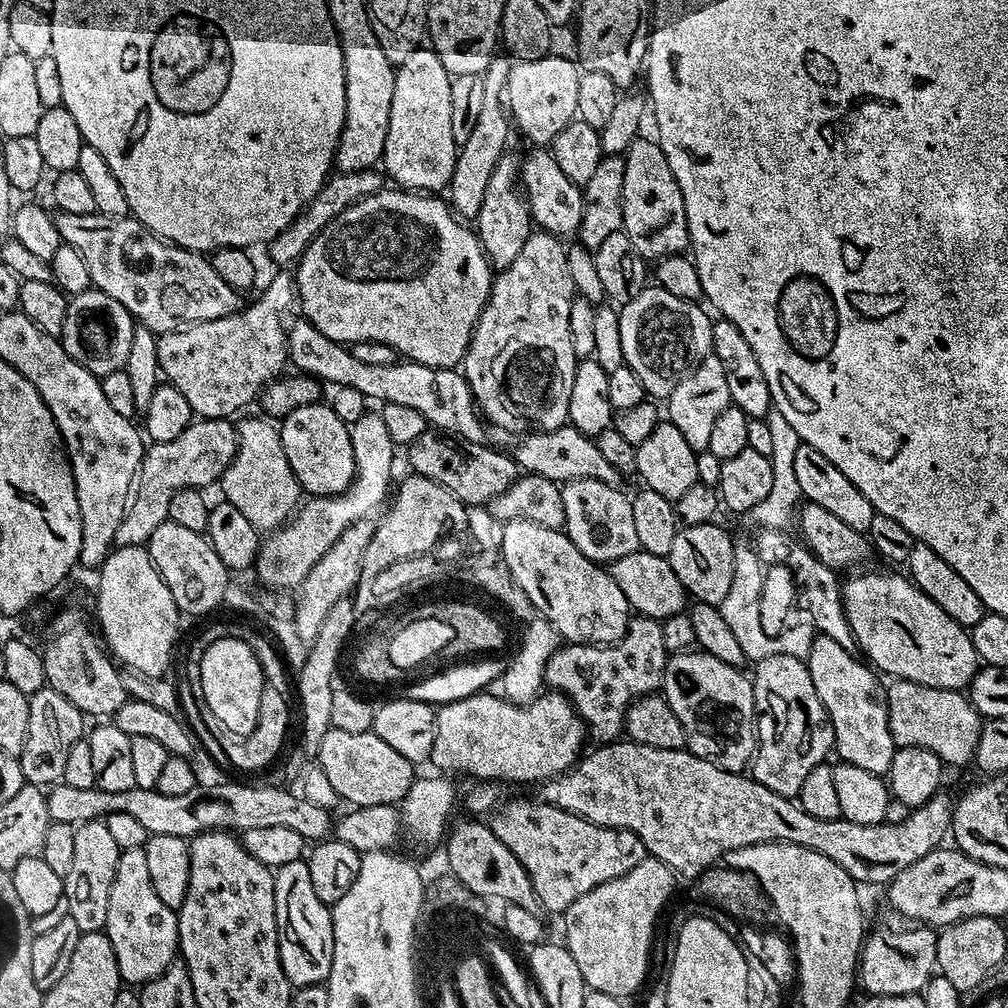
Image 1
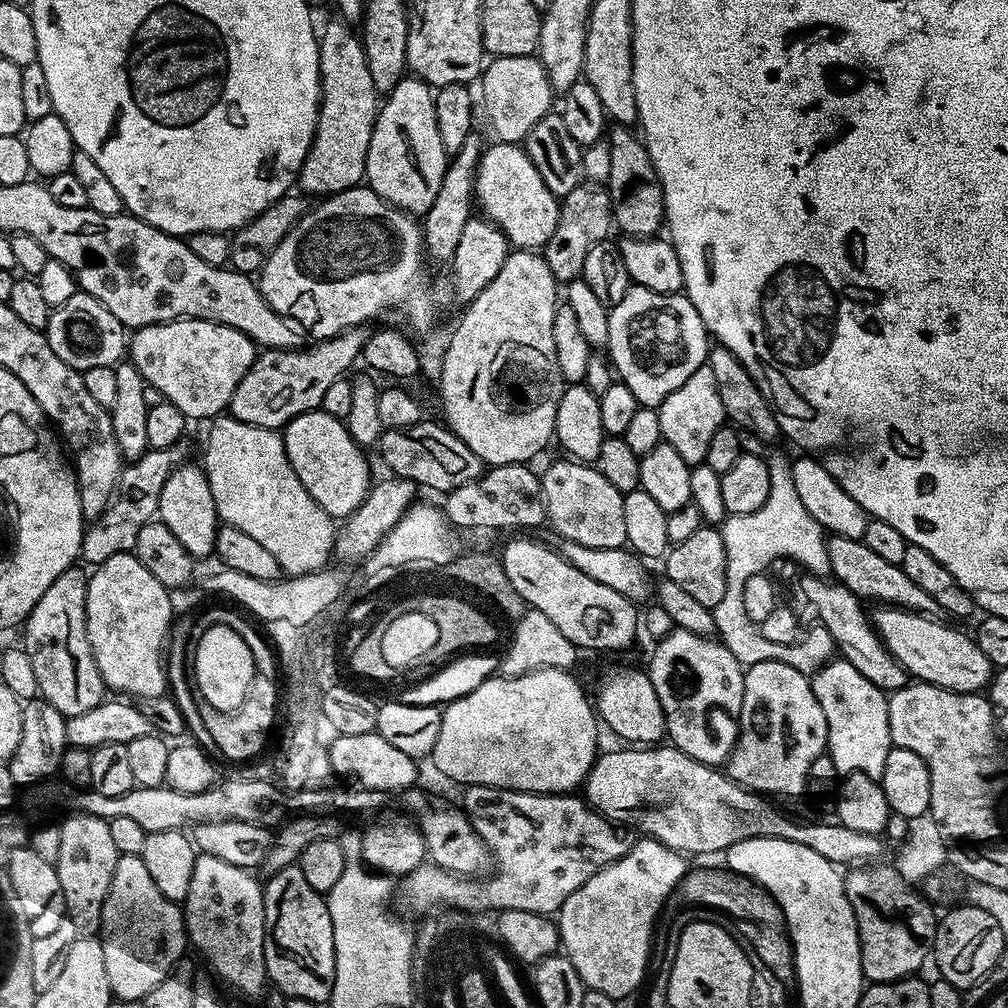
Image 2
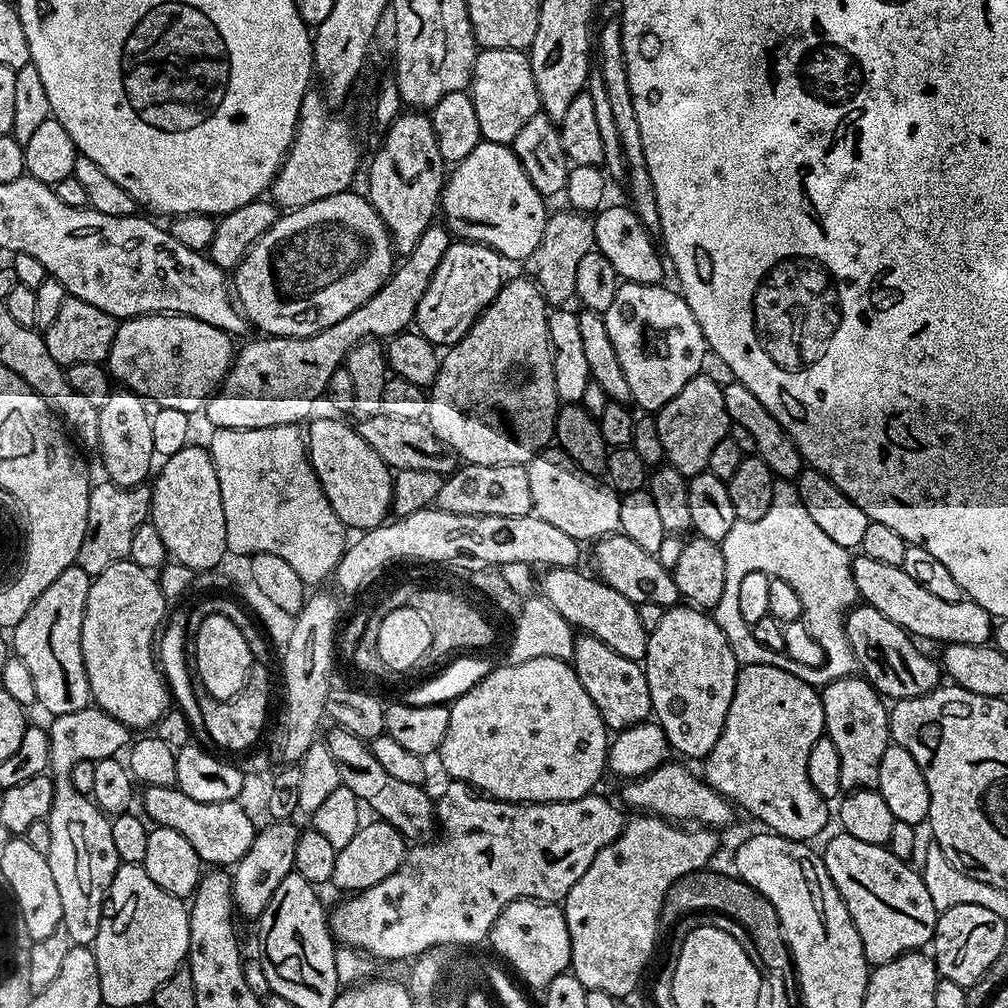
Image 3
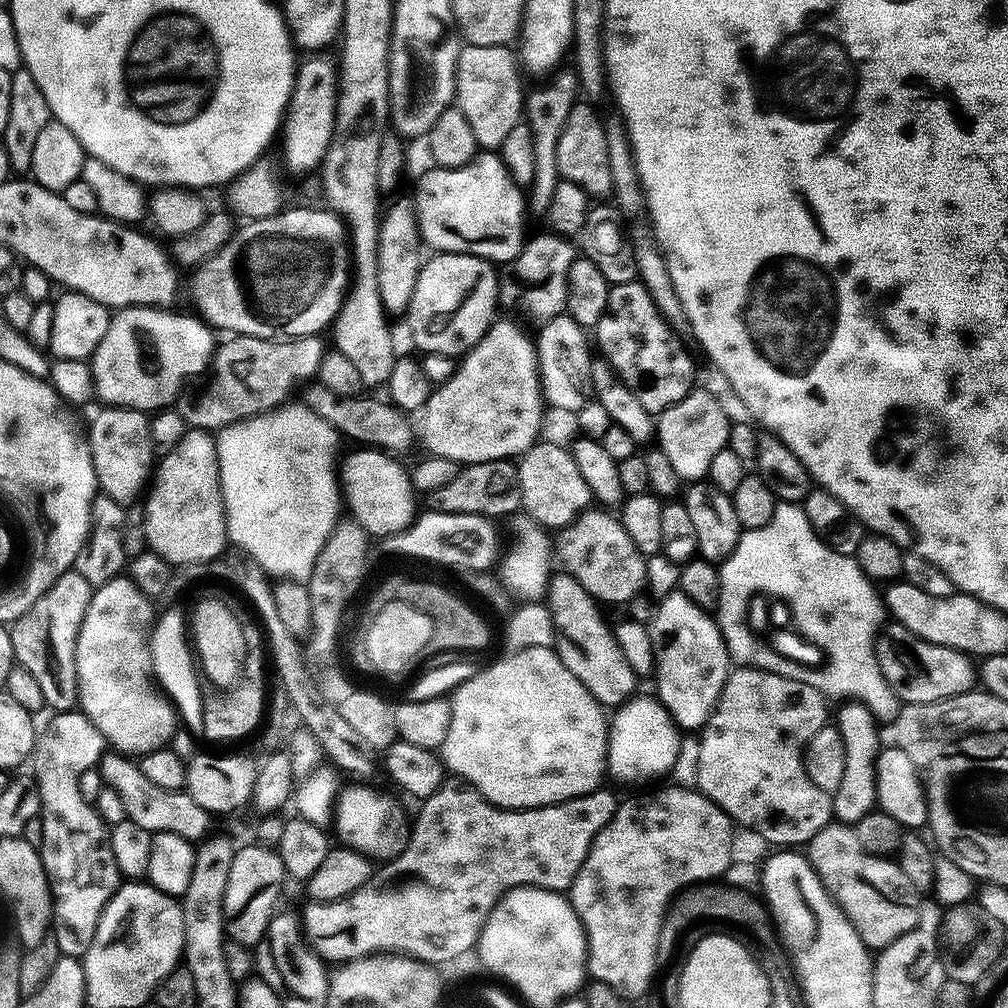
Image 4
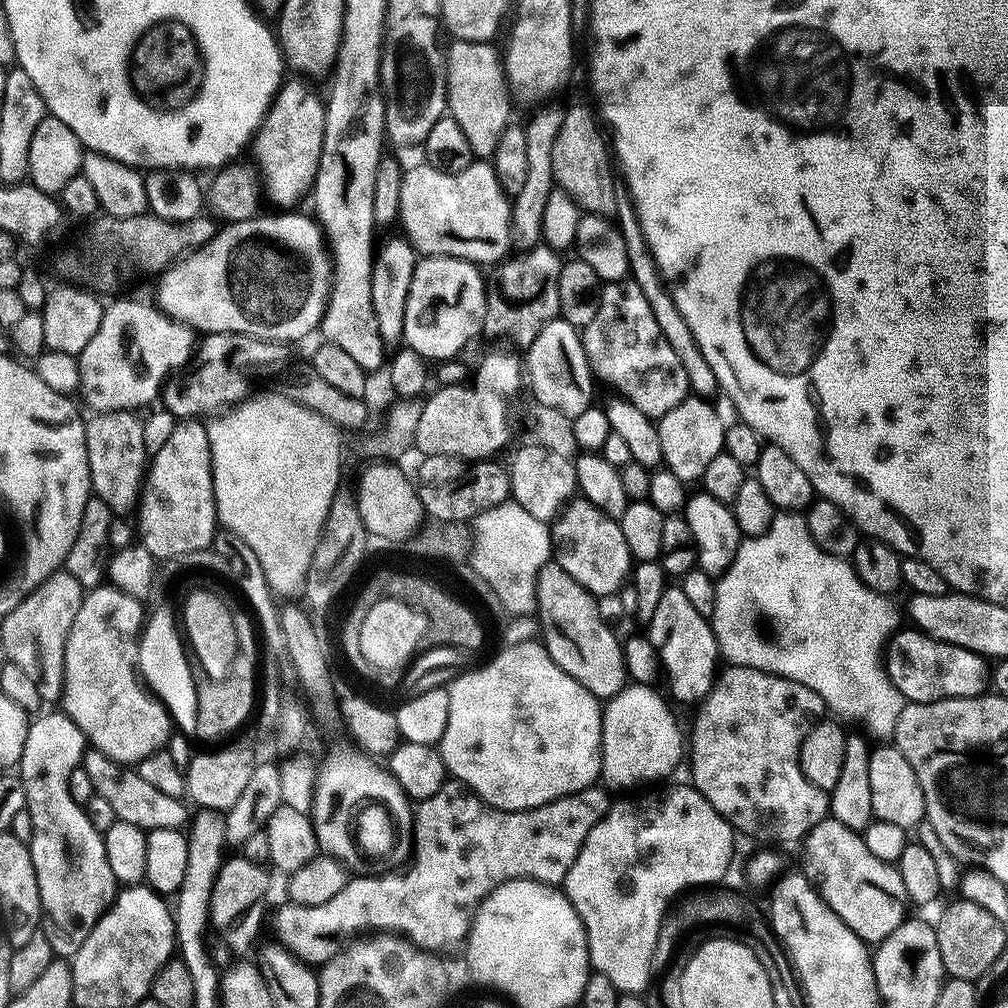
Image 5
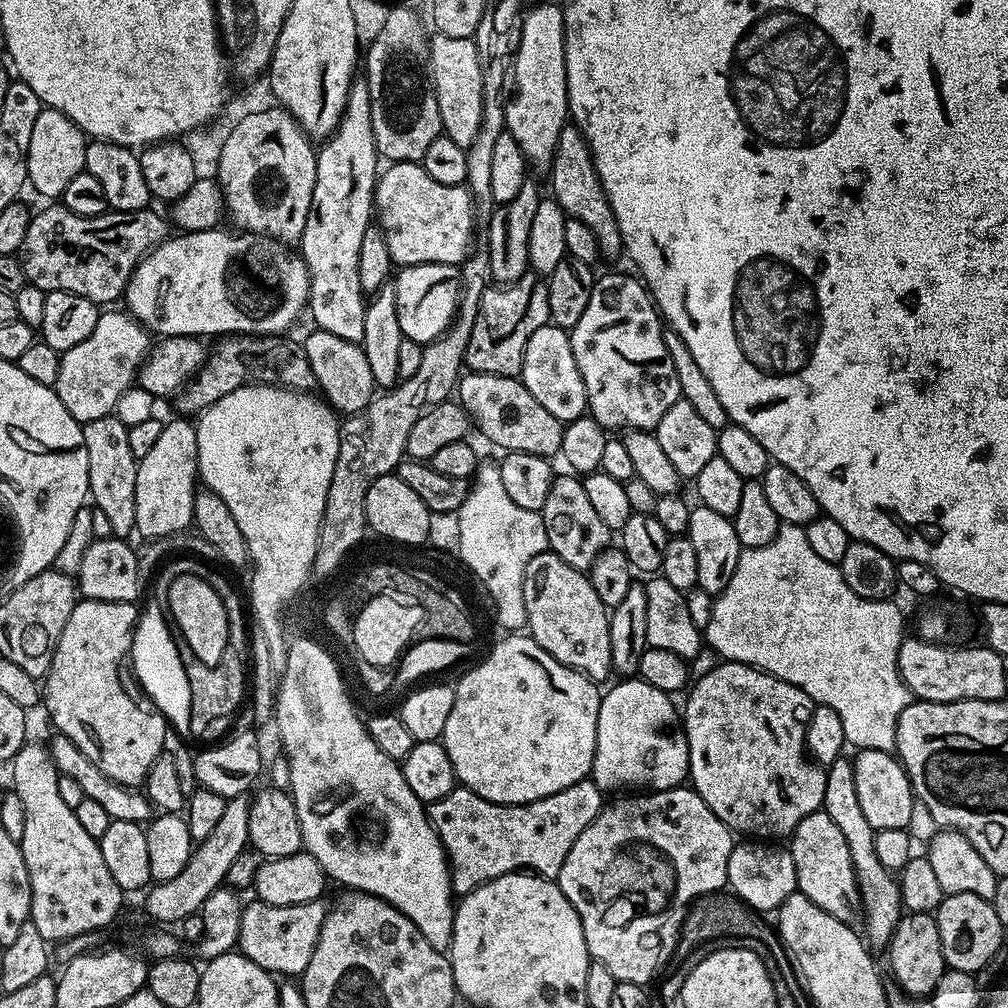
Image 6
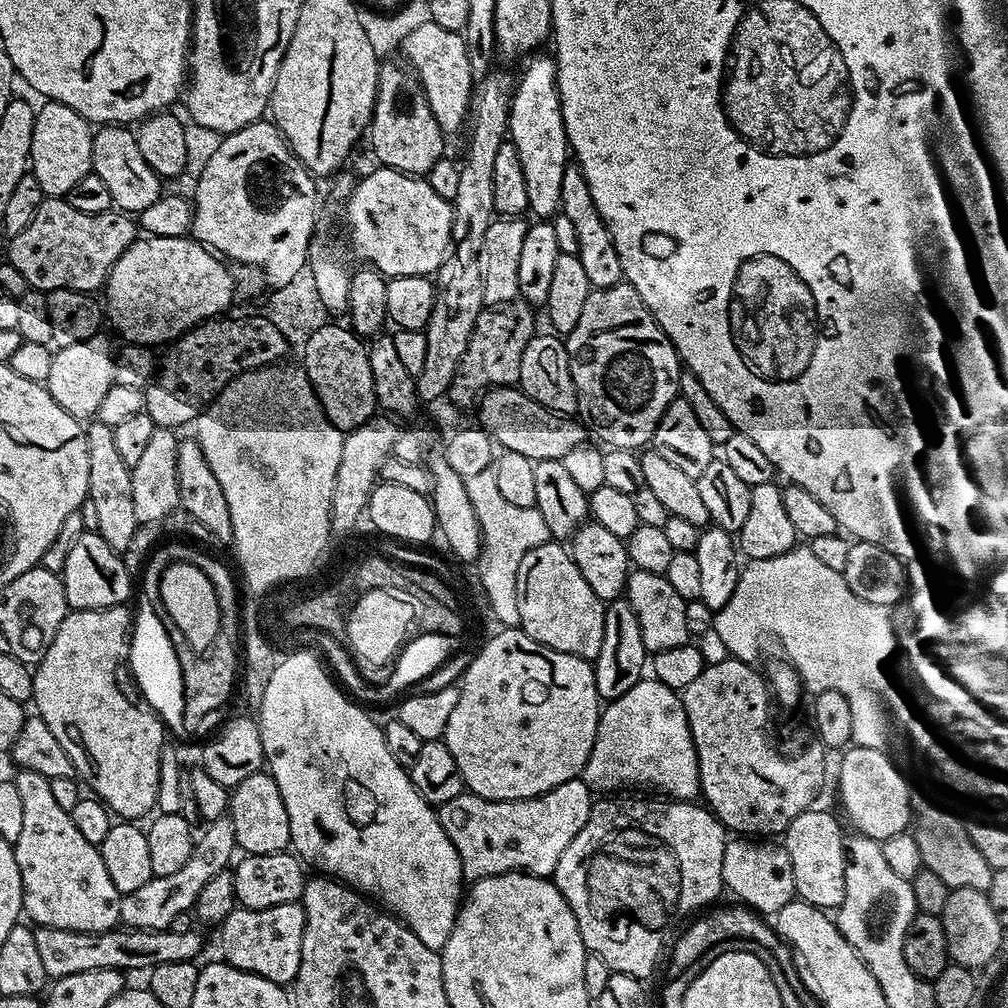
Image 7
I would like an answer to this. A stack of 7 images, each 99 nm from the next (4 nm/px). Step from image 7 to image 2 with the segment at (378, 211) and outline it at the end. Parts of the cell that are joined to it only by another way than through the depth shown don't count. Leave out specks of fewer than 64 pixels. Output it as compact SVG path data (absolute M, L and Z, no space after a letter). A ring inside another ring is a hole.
M493 143L484 151L480 160L480 167L476 169L476 194L475 199L484 209L483 215L495 222L505 236L511 247L516 250L540 250L548 243L559 224L560 200L548 188L543 176L538 172L534 162L527 151L520 144Z

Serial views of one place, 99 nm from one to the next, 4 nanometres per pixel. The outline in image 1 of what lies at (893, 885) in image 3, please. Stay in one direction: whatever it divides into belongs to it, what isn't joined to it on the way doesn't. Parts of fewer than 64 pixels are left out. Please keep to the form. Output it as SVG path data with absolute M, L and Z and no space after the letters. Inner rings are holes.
M912 926L916 928L876 928L865 935L860 945L860 958L858 961L858 984L865 988L868 996L914 996L923 993L926 982L937 971L936 967L936 938L937 933L928 926Z

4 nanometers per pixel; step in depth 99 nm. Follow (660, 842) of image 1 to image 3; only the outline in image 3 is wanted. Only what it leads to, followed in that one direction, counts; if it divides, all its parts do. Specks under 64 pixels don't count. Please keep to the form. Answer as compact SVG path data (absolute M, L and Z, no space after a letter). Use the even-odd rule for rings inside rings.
M665 762L642 777L627 781L624 788L624 800L630 807L644 814L660 816L673 822L691 822L713 830L721 830L732 820L734 808L722 794L714 791L699 775L680 764ZM692 820L692 821L688 821Z

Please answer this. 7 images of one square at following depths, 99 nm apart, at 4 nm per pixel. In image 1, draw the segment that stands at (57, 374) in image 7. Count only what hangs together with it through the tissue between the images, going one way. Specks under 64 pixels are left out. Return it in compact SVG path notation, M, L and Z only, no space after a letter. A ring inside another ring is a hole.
M280 270L276 277L269 282L264 288L264 293L253 302L252 305L241 307L239 312L232 312L229 316L223 316L217 320L207 320L201 324L190 324L187 326L181 326L174 332L165 332L156 341L156 350L158 354L158 362L160 363L160 372L162 373L163 379L167 383L172 384L182 392L183 397L186 398L186 402L190 402L193 413L197 417L203 418L205 420L222 420L225 418L232 418L237 415L235 414L239 408L244 408L248 403L255 401L257 396L260 394L261 390L270 381L279 377L281 373L285 371L286 361L288 360L288 341L286 339L286 320L283 320L280 315L287 310L288 307L293 307L294 304L294 276L291 271Z

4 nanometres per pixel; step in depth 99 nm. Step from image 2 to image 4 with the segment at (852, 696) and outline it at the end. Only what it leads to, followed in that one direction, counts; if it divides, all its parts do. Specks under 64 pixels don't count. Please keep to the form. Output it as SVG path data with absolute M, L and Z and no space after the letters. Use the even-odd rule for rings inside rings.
M848 700L840 709L835 709L834 723L846 745L846 766L838 790L831 793L832 815L841 824L855 826L860 819L877 807L876 759L882 747L876 716L859 700Z

